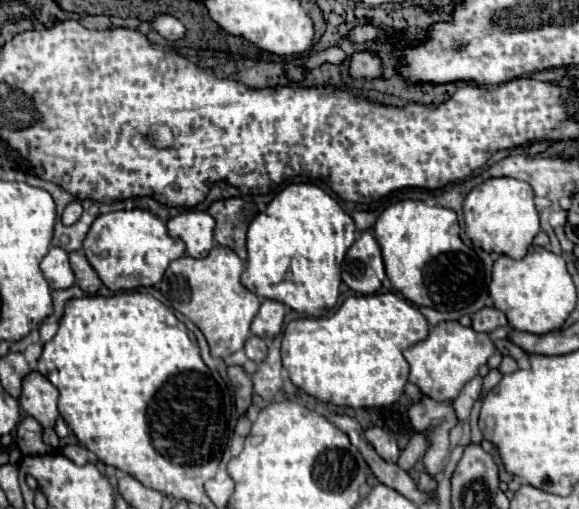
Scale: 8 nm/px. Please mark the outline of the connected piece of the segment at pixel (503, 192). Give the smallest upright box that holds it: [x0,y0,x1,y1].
[463,177,541,259]

